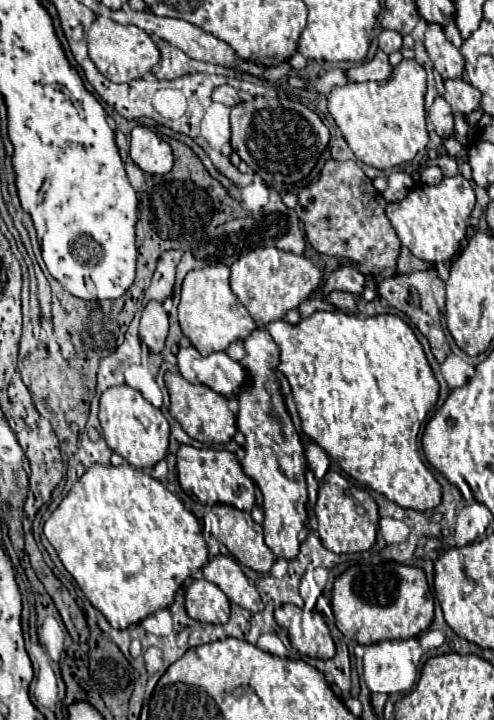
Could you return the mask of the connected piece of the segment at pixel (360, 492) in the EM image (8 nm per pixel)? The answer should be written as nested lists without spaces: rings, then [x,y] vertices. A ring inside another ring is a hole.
[[[329,470],[319,483],[318,498],[314,506],[318,522],[317,532],[322,545],[332,553],[356,553],[368,551],[376,543],[378,533],[378,505],[366,489],[360,489],[352,483],[352,497],[344,493],[350,487],[350,481],[337,472]]]

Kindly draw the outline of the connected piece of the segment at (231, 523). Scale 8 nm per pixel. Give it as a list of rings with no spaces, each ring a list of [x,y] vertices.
[[[215,504],[214,507],[203,517],[203,535],[208,546],[210,539],[218,539],[228,547],[228,551],[246,567],[258,571],[258,573],[268,573],[272,563],[276,561],[276,555],[268,549],[262,537],[262,525],[258,525],[248,511],[238,511],[236,507],[230,505]]]

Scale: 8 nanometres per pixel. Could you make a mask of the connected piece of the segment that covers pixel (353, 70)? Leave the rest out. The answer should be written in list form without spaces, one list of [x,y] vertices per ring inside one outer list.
[[[378,49],[376,57],[372,61],[350,67],[346,71],[346,75],[350,81],[358,81],[358,83],[362,83],[362,81],[386,81],[392,75],[392,67],[390,67],[388,55]]]

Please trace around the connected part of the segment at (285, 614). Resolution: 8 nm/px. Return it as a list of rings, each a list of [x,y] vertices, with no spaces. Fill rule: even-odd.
[[[282,605],[274,611],[276,623],[288,631],[290,643],[296,651],[312,659],[334,657],[334,641],[324,617],[318,611],[306,613],[296,605]]]

